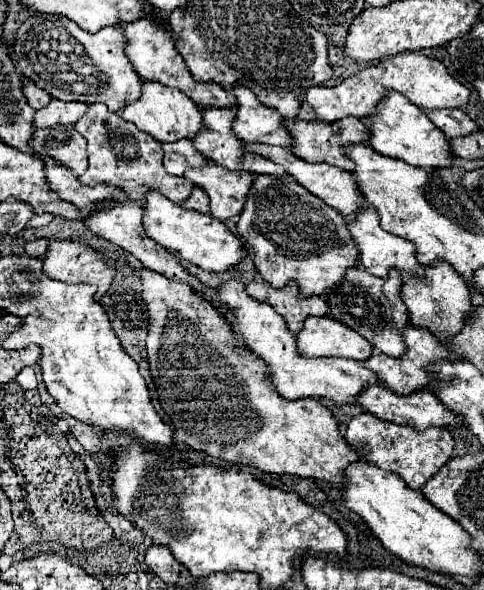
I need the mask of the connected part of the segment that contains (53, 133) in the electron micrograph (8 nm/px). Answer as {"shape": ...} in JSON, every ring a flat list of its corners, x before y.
{"shape":[[72,124,42,128,32,134,30,148,42,156,50,156,56,162,68,166,76,176,88,168,86,142]]}

